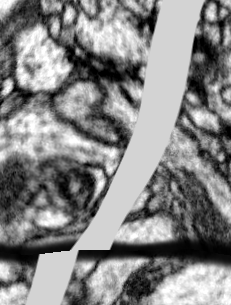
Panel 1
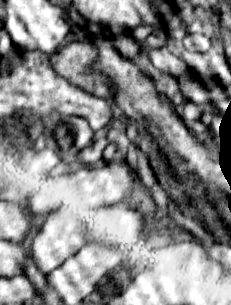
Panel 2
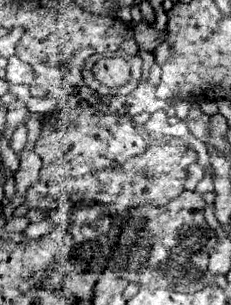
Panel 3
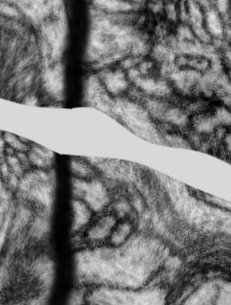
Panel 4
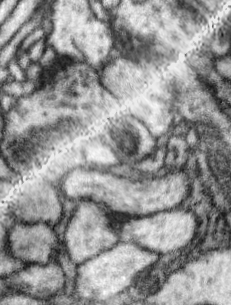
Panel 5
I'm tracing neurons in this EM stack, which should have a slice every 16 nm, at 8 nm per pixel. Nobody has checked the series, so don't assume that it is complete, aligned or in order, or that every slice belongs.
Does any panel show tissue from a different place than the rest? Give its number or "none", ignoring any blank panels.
3

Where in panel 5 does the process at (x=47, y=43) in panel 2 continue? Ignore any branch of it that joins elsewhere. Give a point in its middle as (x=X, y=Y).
(x=78, y=36)

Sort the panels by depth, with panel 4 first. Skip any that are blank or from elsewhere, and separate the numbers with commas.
4, 1, 2, 5

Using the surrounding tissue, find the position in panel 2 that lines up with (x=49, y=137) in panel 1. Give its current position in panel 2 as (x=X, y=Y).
(x=47, y=93)

